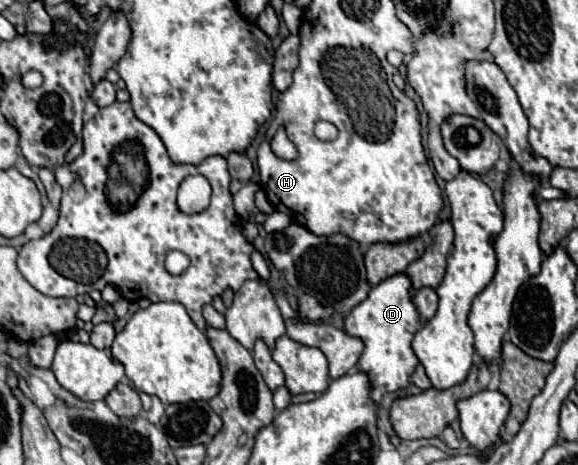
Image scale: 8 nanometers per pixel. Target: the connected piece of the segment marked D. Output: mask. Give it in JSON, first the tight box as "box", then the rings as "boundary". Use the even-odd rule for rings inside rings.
{"box":[345,275,419,393],"boundary":[[[393,275],[371,287],[367,299],[355,305],[345,317],[345,333],[361,339],[365,345],[357,371],[367,375],[371,387],[383,387],[387,393],[397,393],[411,385],[411,375],[419,365],[419,359],[411,349],[411,341],[417,331],[419,317],[409,293],[407,275]]]}

